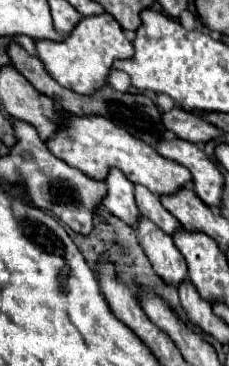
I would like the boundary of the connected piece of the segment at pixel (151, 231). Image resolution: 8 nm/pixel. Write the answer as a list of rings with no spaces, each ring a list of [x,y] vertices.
[[[138,218],[138,238],[140,246],[146,252],[148,260],[152,262],[154,270],[168,282],[168,284],[180,284],[182,278],[186,278],[186,262],[180,250],[176,248],[170,234],[164,234],[156,224],[148,222],[148,218]]]

